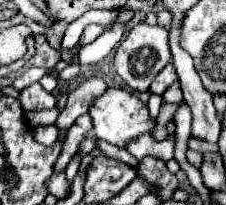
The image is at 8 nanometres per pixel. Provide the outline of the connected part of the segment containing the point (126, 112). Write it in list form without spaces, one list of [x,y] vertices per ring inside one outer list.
[[[108,87],[102,95],[98,95],[94,99],[88,113],[90,113],[92,123],[94,123],[94,135],[98,139],[104,139],[104,141],[108,141],[116,147],[122,147],[122,149],[126,147],[128,139],[142,135],[142,133],[152,133],[156,127],[156,121],[150,121],[148,107],[138,97],[134,97],[132,93],[126,93],[124,89]]]

